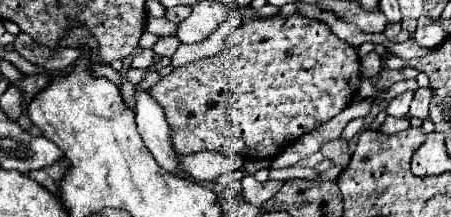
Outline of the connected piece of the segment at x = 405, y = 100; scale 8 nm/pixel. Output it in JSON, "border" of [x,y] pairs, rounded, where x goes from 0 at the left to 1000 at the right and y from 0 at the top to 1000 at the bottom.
{"border":[[[914,415],[878,442],[878,452],[860,479],[860,498],[856,498],[860,535],[882,535],[882,544],[887,544],[887,535],[900,535],[900,525],[905,525],[905,488],[909,488],[909,470],[914,470],[914,442],[918,442]]]}

